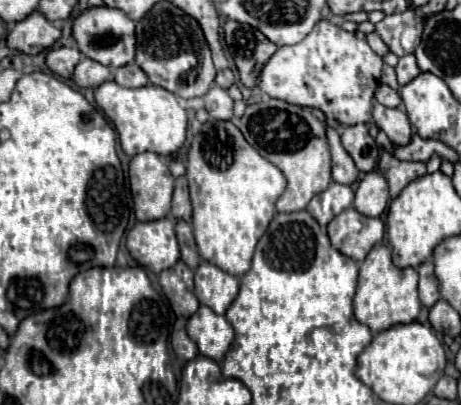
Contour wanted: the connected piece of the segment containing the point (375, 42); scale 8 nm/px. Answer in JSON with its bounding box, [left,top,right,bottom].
[367,34,389,56]

